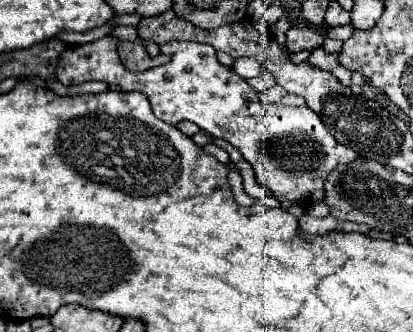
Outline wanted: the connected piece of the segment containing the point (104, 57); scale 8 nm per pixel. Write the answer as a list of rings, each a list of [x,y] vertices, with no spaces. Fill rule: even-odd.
[[[107,35],[103,39],[97,39],[93,43],[85,43],[79,45],[77,49],[67,49],[57,65],[57,79],[63,85],[79,85],[85,81],[105,81],[105,83],[115,83],[121,87],[121,91],[139,91],[145,93],[147,99],[151,101],[151,107],[155,111],[155,115],[159,119],[163,119],[169,125],[175,125],[183,119],[197,123],[203,131],[207,131],[213,137],[221,137],[225,141],[229,141],[233,147],[237,147],[243,155],[243,159],[255,169],[255,179],[257,183],[261,183],[263,187],[267,187],[275,199],[279,201],[301,201],[303,203],[319,203],[323,199],[323,183],[327,179],[327,175],[339,165],[345,163],[349,165],[351,161],[355,161],[357,153],[341,143],[337,143],[337,139],[327,131],[327,127],[323,125],[323,121],[317,117],[317,113],[313,113],[311,109],[307,109],[307,105],[303,107],[285,107],[285,105],[267,105],[261,101],[259,93],[245,81],[241,79],[231,67],[225,67],[217,61],[215,57],[215,49],[211,45],[205,43],[193,43],[193,41],[171,41],[167,45],[163,45],[163,53],[169,55],[169,61],[147,69],[143,73],[131,73],[129,69],[123,67],[119,55],[117,55],[117,45],[121,39]]]

